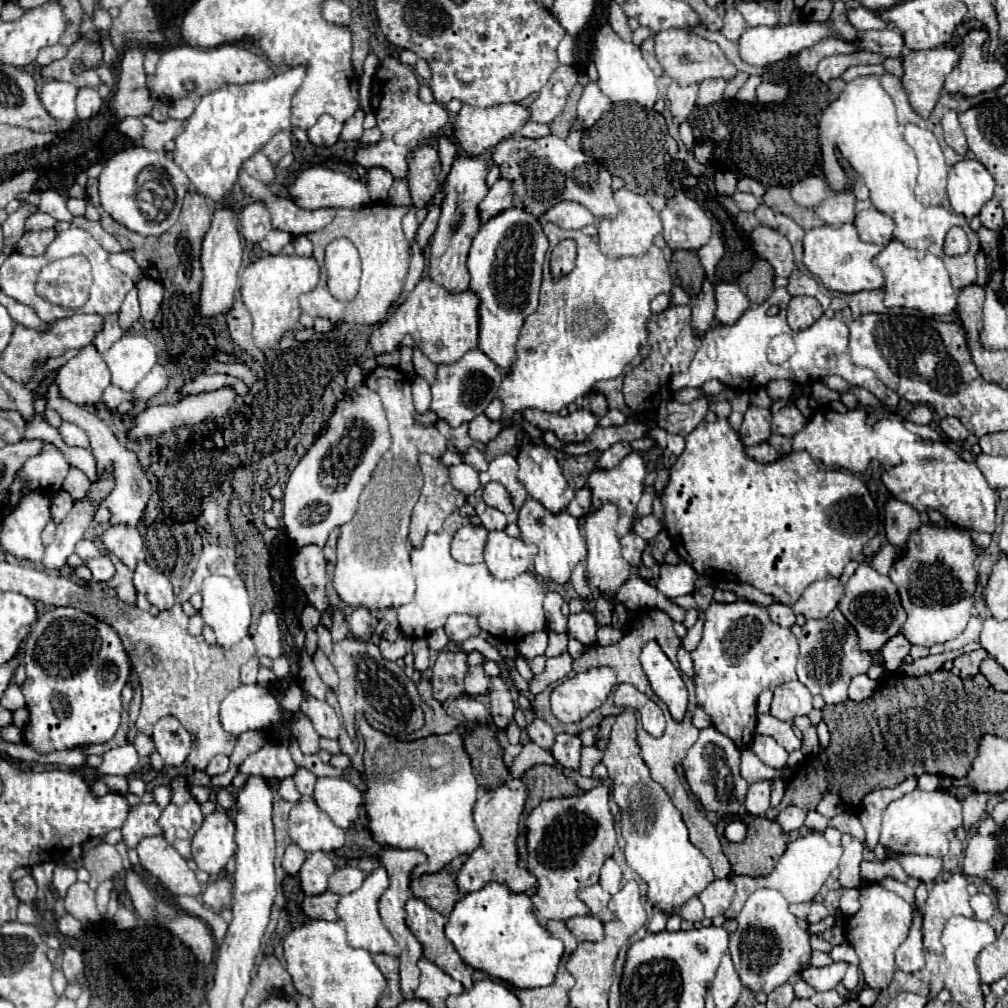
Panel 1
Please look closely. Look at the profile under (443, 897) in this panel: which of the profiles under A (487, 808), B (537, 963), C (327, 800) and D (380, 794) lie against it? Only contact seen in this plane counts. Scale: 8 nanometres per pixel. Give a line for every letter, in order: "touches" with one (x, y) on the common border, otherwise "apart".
A: touches (456, 880)
B: touches (454, 906)
C: apart
D: touches (435, 871)

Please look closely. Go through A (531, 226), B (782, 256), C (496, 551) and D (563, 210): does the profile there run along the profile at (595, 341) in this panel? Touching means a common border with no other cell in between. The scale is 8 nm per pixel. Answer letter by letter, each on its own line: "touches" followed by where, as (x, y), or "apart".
A: touches (525, 319)
B: apart
C: apart
D: touches (560, 226)

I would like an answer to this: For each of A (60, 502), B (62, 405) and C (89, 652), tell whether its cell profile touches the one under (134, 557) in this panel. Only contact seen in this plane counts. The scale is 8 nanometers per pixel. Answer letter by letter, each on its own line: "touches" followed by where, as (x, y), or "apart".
A: apart
B: touches (123, 524)
C: apart

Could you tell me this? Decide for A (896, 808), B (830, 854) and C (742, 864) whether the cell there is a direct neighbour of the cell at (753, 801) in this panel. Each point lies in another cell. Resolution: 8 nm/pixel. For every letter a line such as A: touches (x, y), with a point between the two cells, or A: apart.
A: apart
B: apart
C: touches (754, 815)

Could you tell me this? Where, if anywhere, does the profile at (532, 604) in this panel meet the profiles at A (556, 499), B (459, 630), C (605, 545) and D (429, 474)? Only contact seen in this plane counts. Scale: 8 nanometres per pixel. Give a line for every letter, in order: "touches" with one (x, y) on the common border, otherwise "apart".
A: apart
B: touches (464, 613)
C: apart
D: touches (431, 532)

